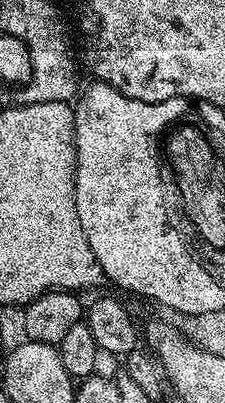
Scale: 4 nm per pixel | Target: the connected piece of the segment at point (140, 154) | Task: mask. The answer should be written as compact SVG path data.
M93 83L89 90L82 92L76 98L73 118L75 119L75 145L77 147L77 186L75 187L75 207L79 211L79 223L83 223L83 235L87 235L87 243L99 263L102 274L109 277L121 289L126 289L129 293L138 293L141 297L150 297L153 301L158 301L161 307L175 307L177 309L193 309L193 313L201 313L201 309L209 309L209 277L193 265L193 257L181 249L181 241L177 241L177 233L165 225L165 209L161 209L161 185L157 185L157 161L153 161L153 137L157 137L157 129L169 121L169 117L177 117L181 109L185 109L185 104L189 102L188 97L172 97L159 103L147 103L139 99L131 99L123 95L115 87Z

